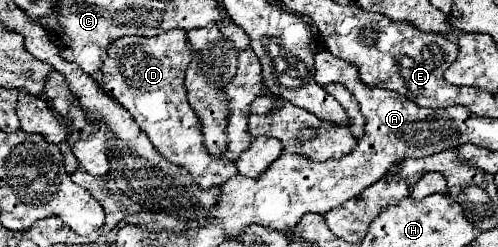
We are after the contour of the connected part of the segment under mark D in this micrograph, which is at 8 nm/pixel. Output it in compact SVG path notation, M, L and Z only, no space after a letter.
M181 29L165 31L153 39L125 35L111 41L107 59L99 69L99 83L113 99L125 105L135 123L149 135L151 143L155 149L159 149L159 153L163 153L165 159L189 169L195 183L201 189L207 189L237 175L237 167L227 159L211 159L211 155L205 151L201 123L187 103L187 91L183 85L189 61L189 41Z

